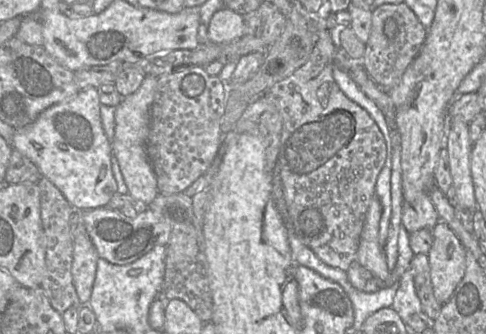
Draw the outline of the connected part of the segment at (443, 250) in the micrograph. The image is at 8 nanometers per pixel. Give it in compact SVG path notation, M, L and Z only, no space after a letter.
M442 220L432 229L433 244L428 253L430 277L435 299L446 303L466 269L466 249Z

